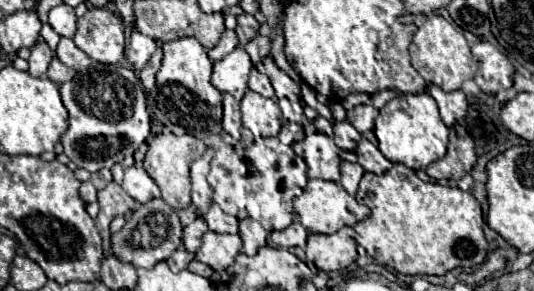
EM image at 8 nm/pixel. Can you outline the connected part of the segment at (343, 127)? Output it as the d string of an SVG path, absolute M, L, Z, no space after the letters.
M336 122L334 124L334 142L342 150L356 150L356 144L360 142L362 134L350 124L350 122Z

